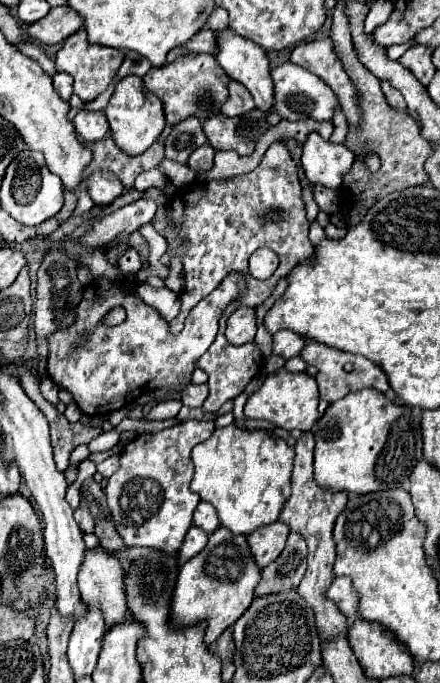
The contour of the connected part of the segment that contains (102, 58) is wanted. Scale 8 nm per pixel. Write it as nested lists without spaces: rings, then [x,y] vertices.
[[[78,30],[70,38],[66,38],[62,48],[58,50],[56,70],[70,74],[74,78],[74,94],[78,94],[84,102],[92,102],[96,96],[100,96],[108,88],[108,84],[116,76],[122,60],[124,60],[122,50],[98,46],[98,44],[88,44],[86,42],[86,30]]]

